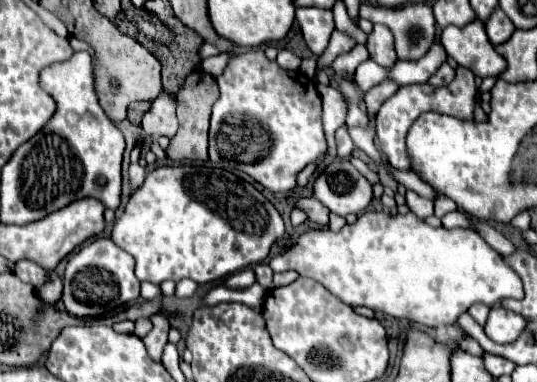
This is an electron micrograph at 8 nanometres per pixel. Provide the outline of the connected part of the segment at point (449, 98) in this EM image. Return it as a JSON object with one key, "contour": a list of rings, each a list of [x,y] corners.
{"contour":[[[457,67],[457,75],[451,85],[447,87],[431,87],[431,85],[401,85],[393,97],[389,97],[376,116],[376,144],[381,153],[387,157],[387,161],[397,169],[409,169],[409,159],[405,153],[405,135],[413,121],[425,113],[425,111],[439,111],[447,115],[455,115],[459,119],[471,119],[473,117],[473,103],[475,103],[475,75],[471,69]]]}

